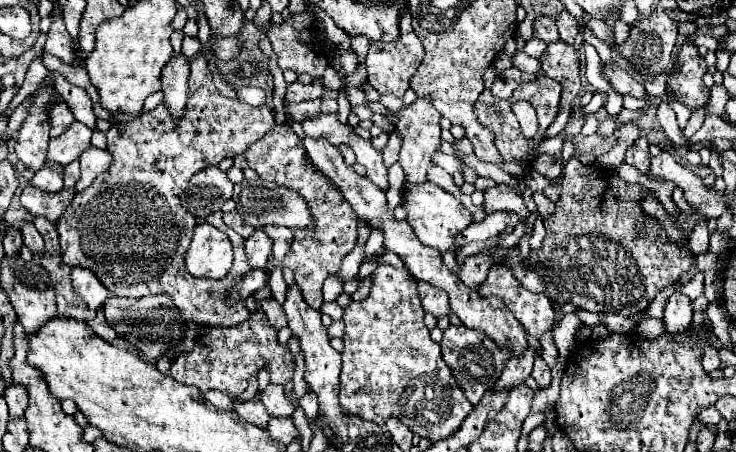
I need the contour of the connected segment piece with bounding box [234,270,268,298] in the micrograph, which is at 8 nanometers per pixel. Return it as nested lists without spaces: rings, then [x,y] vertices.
[[[254,270],[254,274],[246,276],[244,282],[238,286],[238,292],[234,292],[236,298],[240,298],[240,296],[246,298],[248,294],[264,288],[266,286],[266,278],[268,278],[268,272],[266,270]]]

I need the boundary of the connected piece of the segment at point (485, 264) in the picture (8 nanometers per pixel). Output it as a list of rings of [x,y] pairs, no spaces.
[[[466,256],[456,270],[456,276],[470,290],[478,290],[478,286],[486,280],[486,272],[490,270],[492,264],[494,264],[494,258],[488,258],[488,256]]]

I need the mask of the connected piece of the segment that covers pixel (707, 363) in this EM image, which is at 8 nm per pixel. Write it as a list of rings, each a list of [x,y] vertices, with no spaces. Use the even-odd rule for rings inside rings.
[[[710,344],[704,346],[704,356],[702,356],[702,366],[706,372],[712,372],[716,368],[720,368],[720,356],[718,356],[718,350]]]

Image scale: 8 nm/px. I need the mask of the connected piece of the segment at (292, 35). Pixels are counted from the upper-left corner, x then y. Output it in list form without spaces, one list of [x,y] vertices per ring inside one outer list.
[[[310,12],[290,14],[280,26],[270,24],[266,36],[278,54],[278,66],[282,70],[294,70],[298,74],[308,72],[314,82],[320,82],[330,62],[324,52],[318,52],[300,40],[304,30],[314,30],[314,16]]]

